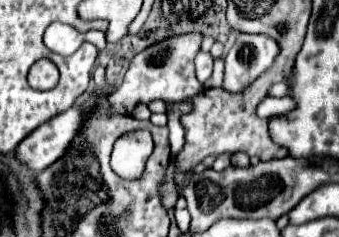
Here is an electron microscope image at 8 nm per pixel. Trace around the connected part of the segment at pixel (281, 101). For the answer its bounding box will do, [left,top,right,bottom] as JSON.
[259,96,297,118]

